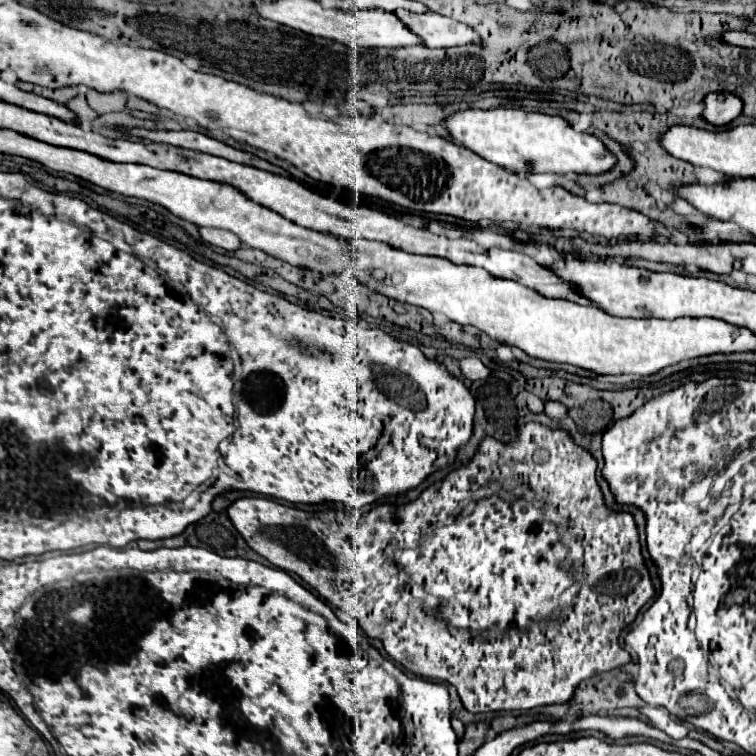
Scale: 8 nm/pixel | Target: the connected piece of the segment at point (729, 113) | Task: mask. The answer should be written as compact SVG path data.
M714 92L706 96L704 118L714 126L724 126L742 114L744 102L732 92Z

